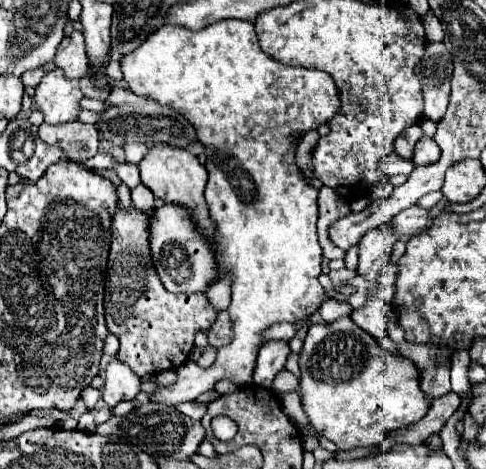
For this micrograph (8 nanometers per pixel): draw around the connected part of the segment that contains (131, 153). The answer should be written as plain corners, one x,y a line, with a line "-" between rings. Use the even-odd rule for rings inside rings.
131,143
122,146
126,152
126,160
128,162
140,162
144,158
144,152
148,152
148,145
146,143

